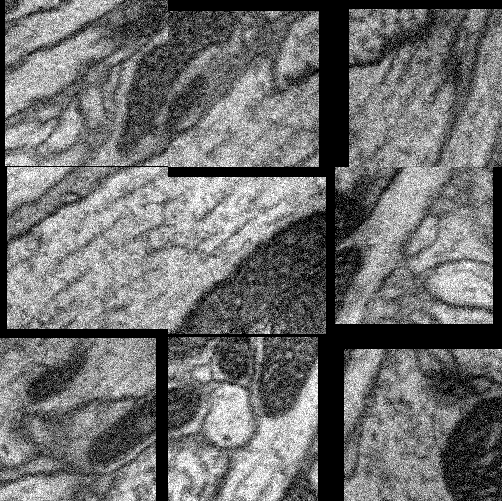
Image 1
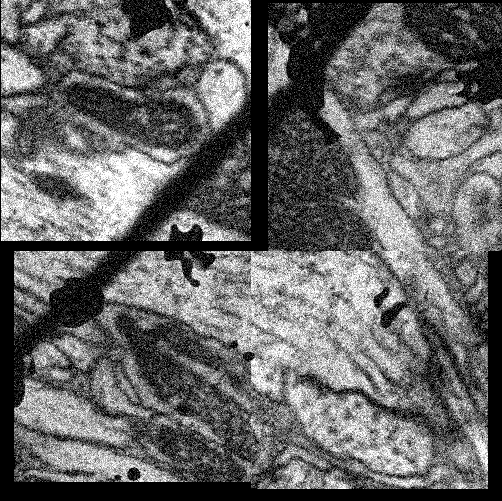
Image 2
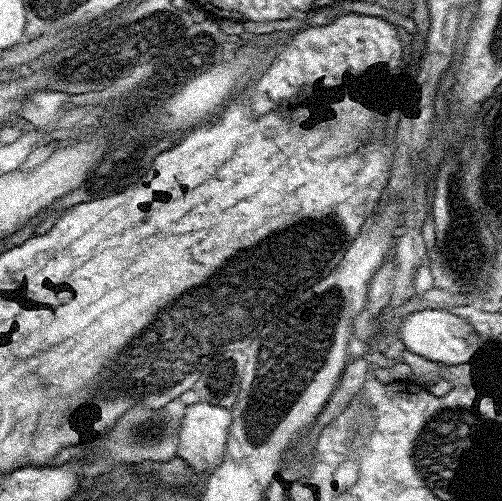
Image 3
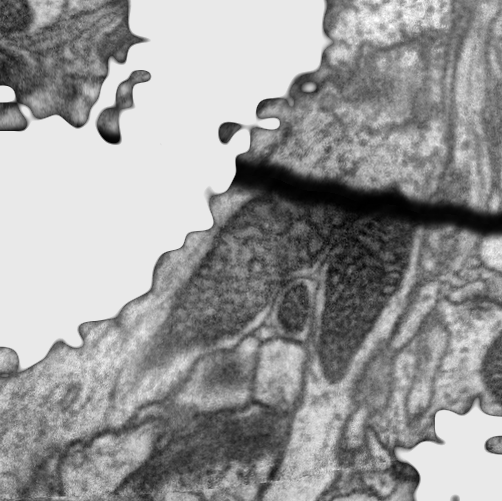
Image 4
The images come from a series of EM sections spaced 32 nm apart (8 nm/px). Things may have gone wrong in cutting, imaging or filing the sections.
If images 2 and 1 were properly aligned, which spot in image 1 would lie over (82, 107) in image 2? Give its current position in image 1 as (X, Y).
(105, 441)

